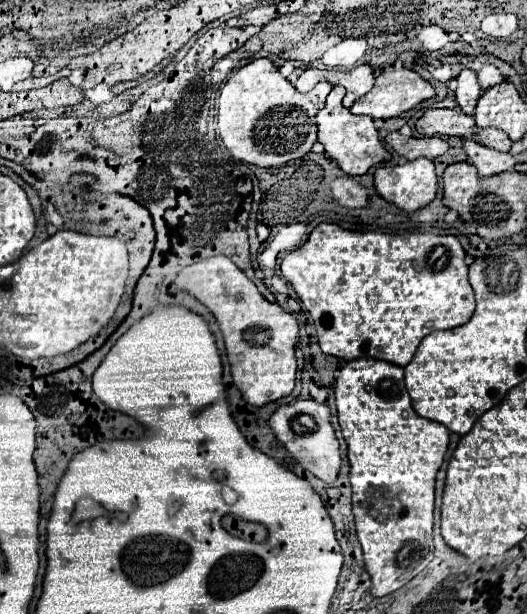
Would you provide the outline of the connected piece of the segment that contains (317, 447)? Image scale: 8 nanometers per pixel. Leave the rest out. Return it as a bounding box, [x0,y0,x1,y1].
[271,401,341,483]

